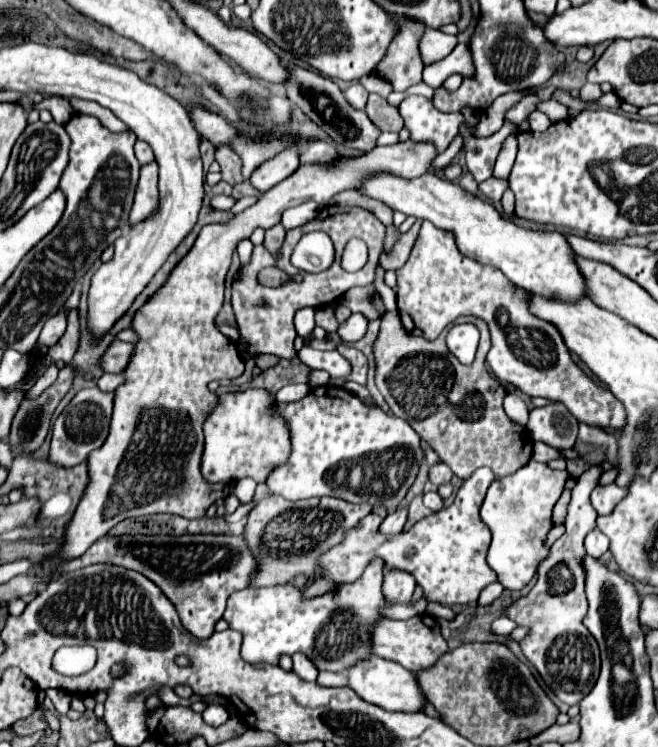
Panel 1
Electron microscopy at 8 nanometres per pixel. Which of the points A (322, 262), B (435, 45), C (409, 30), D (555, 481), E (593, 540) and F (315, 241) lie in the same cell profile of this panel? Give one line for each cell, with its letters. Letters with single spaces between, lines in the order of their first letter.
A F
B
C
D
E

